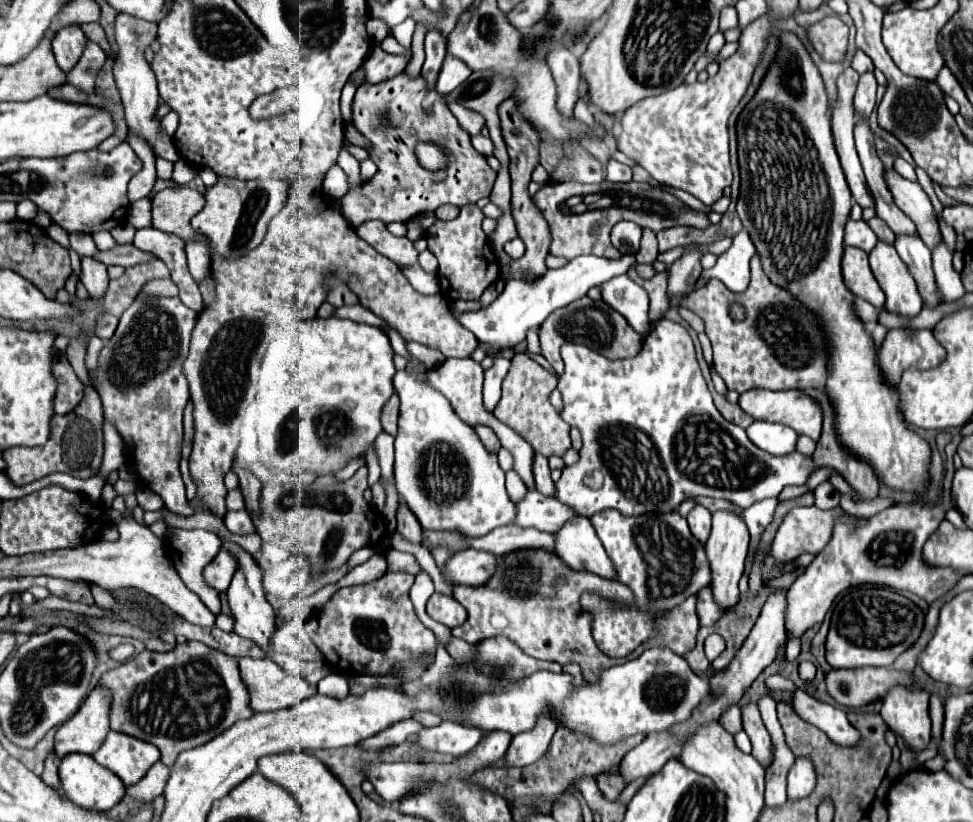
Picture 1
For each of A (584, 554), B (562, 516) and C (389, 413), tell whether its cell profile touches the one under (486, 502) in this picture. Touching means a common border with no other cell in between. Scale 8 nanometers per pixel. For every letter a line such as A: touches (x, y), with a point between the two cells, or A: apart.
A: apart
B: touches (516, 512)
C: touches (398, 412)

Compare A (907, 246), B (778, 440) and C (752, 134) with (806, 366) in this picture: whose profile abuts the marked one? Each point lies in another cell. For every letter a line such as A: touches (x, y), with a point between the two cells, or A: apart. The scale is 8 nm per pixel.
A: apart
B: apart
C: touches (806, 307)

